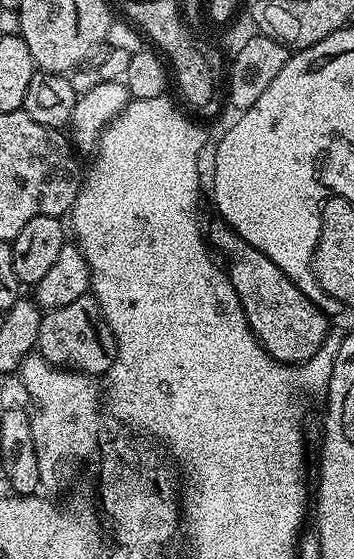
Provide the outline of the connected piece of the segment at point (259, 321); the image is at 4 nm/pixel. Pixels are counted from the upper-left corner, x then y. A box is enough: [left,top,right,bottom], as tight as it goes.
[240,252,332,364]

